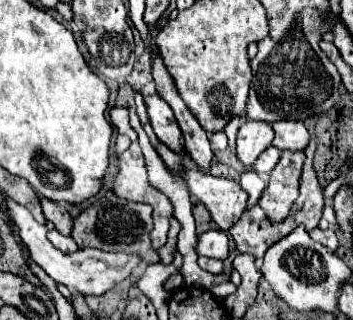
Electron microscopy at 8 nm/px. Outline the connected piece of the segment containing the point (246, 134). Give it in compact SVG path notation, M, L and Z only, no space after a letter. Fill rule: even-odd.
M247 120L237 132L237 158L243 166L253 166L255 160L273 142L273 128L267 122Z

